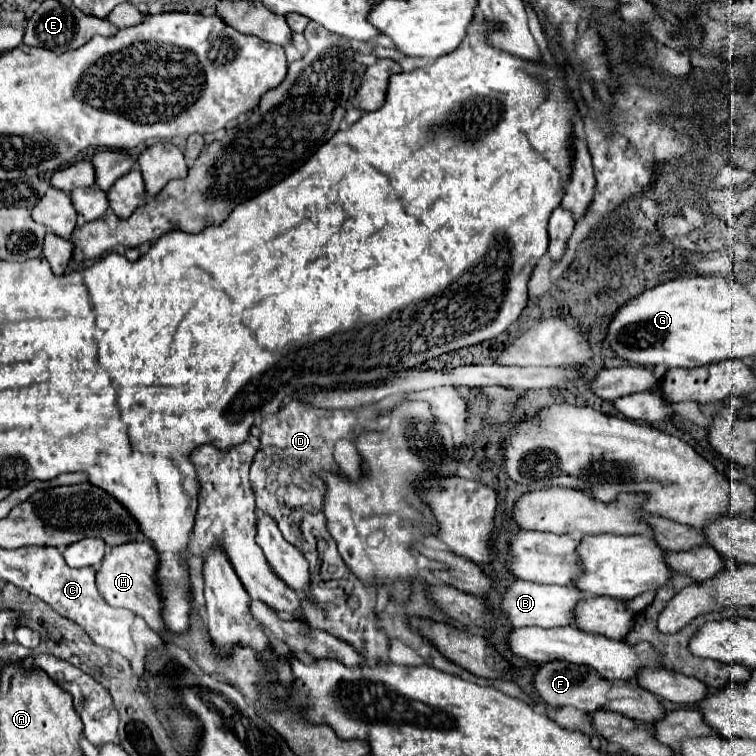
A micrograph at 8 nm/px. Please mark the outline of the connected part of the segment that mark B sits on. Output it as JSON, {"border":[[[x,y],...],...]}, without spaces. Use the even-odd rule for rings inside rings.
{"border":[[[513,581],[503,597],[501,597],[501,611],[505,613],[507,621],[513,627],[525,627],[525,625],[537,625],[537,627],[559,627],[569,625],[569,613],[573,613],[573,605],[583,595],[573,585],[539,585],[529,581]]]}

